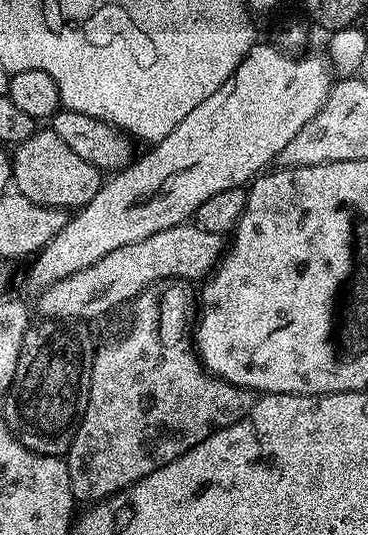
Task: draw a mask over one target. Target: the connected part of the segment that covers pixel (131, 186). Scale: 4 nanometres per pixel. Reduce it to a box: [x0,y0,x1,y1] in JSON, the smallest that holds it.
[30,43,332,290]

